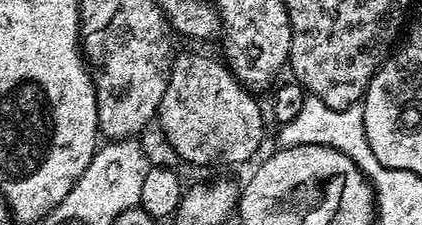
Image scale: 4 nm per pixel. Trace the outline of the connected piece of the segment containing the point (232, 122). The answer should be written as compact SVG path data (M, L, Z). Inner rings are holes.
M183 55L174 60L167 88L161 97L157 127L163 130L167 143L187 163L207 167L210 163L243 163L255 155L263 143L263 111L248 88L244 87L226 62L218 63L207 55Z

